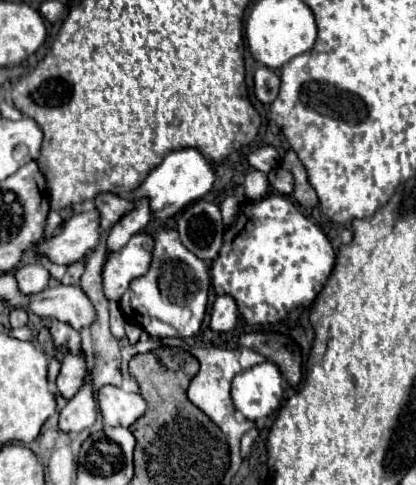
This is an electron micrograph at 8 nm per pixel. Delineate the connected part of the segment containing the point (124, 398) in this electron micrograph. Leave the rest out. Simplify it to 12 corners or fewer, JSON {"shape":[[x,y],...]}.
{"shape":[[113,385],[97,401],[105,425],[129,427],[145,413],[141,395]]}

